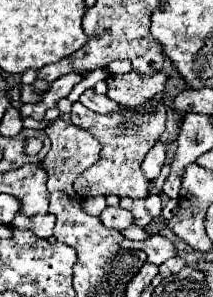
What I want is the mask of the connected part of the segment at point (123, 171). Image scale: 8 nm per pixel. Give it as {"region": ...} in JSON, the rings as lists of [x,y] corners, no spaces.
{"region":[[[73,102],[71,108],[71,122],[89,130],[103,146],[101,158],[97,164],[93,164],[89,170],[85,170],[77,180],[75,180],[75,192],[81,194],[83,198],[87,196],[97,196],[97,194],[117,194],[119,198],[145,198],[149,190],[149,180],[141,172],[141,162],[145,154],[151,150],[151,146],[159,140],[159,136],[165,130],[165,108],[163,104],[157,106],[157,114],[147,114],[147,116],[133,116],[131,110],[125,112],[115,112],[115,114],[95,114],[87,110],[81,102]]]}

